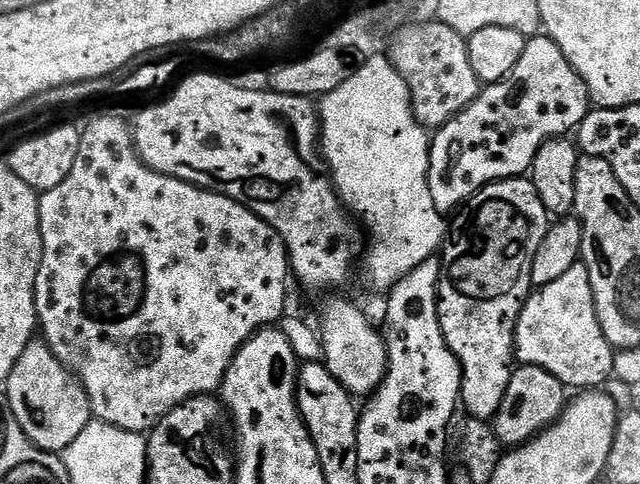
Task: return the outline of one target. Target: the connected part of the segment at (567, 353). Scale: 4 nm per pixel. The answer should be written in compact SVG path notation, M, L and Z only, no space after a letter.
M582 263L569 267L553 283L538 286L523 304L515 328L515 360L520 366L541 367L575 391L595 391L612 380L615 354L601 331L589 271Z

